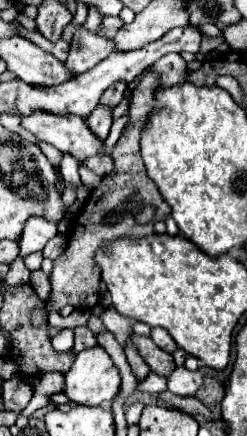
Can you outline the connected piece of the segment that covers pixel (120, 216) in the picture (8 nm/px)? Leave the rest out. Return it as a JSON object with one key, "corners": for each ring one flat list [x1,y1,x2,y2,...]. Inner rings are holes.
{"corners":[[148,74,138,88,132,94,132,104,130,104,130,120,116,142,112,150,112,160,114,160,114,170,102,178,100,188,94,188,90,192,90,200,84,204,82,212,74,218,74,232,70,236,68,248,64,254,60,254,54,260,54,270,50,276,52,284,52,298,46,302,54,310,60,310,62,306,70,304,78,310,88,310,98,304,100,296,100,266,94,260,94,254,98,248,102,248,106,242,112,242,116,238,144,238,152,234,152,222,150,224,138,224,134,218,136,214,146,206,152,204,156,206,156,218,166,220,170,216,170,206,164,202,160,196,156,184,146,176,144,162,140,156,140,130,144,126,144,120,148,118,150,110,154,108,154,90,158,88,158,76]]}

